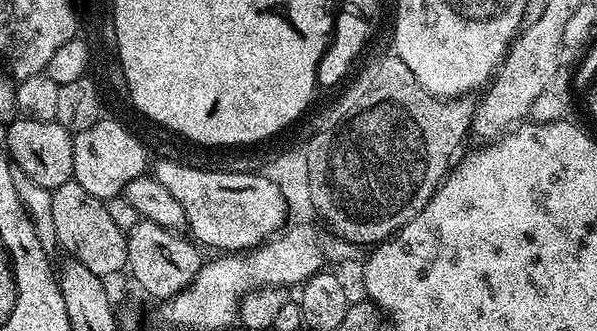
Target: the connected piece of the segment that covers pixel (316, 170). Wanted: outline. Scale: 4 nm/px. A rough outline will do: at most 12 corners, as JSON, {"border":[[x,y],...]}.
{"border":[[393,53],[325,112],[317,218],[377,245],[428,205],[475,109]]}

